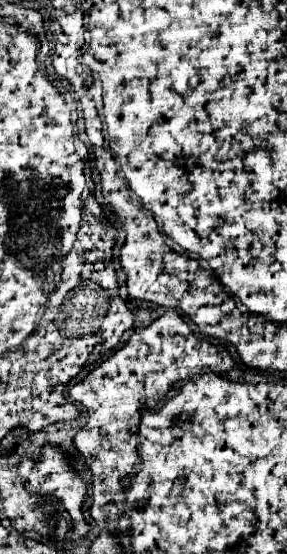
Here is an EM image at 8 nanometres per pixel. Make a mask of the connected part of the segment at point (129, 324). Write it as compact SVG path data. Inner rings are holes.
M115 296L109 302L109 310L107 310L107 314L105 314L103 322L101 322L101 330L99 332L113 332L113 348L115 348L115 344L121 338L121 334L125 330L133 328L133 322L135 322L133 312L127 308L127 304L119 296Z

